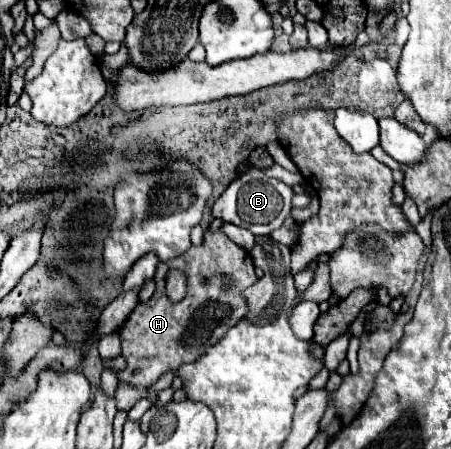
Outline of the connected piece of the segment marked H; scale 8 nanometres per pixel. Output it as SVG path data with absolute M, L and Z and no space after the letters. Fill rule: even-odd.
M207 229L205 231L205 241L203 241L201 247L191 247L181 257L177 257L169 263L161 263L157 267L157 271L159 273L155 273L155 293L153 293L153 297L145 305L137 305L133 309L133 313L129 315L129 319L119 329L121 347L123 347L121 355L127 359L127 369L119 373L119 379L125 381L125 383L131 383L135 387L147 387L147 385L155 383L163 373L167 373L167 371L177 373L183 363L193 363L199 357L203 357L203 353L209 347L213 347L221 337L225 337L225 333L241 317L245 317L249 313L249 305L247 305L247 299L243 297L243 291L257 281L253 259L249 255L249 251L235 245L221 229L217 229L217 231ZM173 267L187 275L187 295L177 303L173 303L165 293L165 277L167 277L169 269L173 269ZM223 275L231 277L233 285L229 289L223 289L223 283L225 283Z

